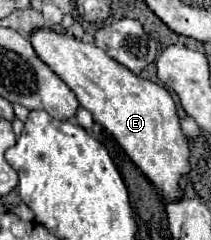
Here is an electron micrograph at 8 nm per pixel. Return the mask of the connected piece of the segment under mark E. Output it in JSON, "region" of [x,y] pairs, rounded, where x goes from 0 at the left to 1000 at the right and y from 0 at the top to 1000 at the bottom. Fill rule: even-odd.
{"region":[[[223,113],[156,121],[137,163],[175,238],[318,346],[374,438],[441,471],[441,496],[545,571],[706,754],[782,821],[848,829],[867,804],[848,754],[896,713],[896,613],[848,529],[848,488],[801,379],[621,304],[450,179],[403,179],[346,146],[270,138]]]}

